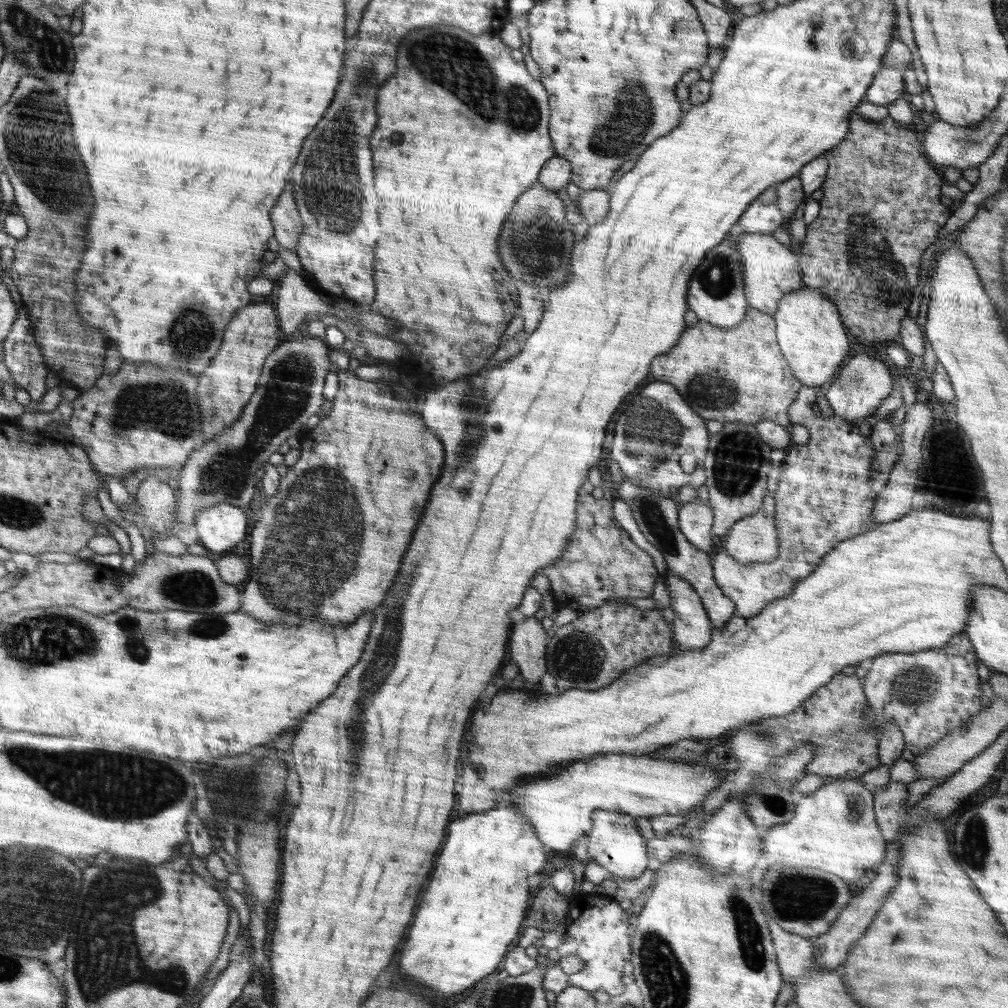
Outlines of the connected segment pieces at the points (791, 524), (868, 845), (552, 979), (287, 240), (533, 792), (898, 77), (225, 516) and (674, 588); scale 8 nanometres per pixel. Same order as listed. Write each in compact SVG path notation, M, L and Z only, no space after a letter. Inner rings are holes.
M803 386L796 400L790 404L788 418L792 424L800 424L809 430L809 441L804 445L794 445L792 452L785 454L782 478L778 482L775 495L775 523L779 534L778 556L771 561L736 562L727 550L716 549L711 563L716 584L735 604L735 614L742 617L757 615L769 602L789 595L803 578L814 572L822 560L839 542L867 533L876 524L873 521L873 508L877 495L868 486L869 468L874 449L871 438L862 435L856 426L848 424L841 417L823 417L812 407L817 404L816 389Z
M855 778L834 781L822 785L813 793L799 796L795 803L794 818L790 822L759 830L760 840L762 840L762 845L760 845L760 848L762 848L762 862L756 864L756 867L760 865L765 874L772 864L796 866L796 868L810 866L835 874L860 889L863 884L859 879L866 874L866 871L874 870L878 865L881 865L884 858L886 858L888 843L879 830L876 817L874 817L873 806L873 789L866 790L866 787Z
M580 891L570 902L566 916L566 938L556 949L550 950L545 959L550 968L544 973L542 988L560 994L568 986L579 986L588 992L602 988L609 995L621 995L625 990L622 983L623 969L631 959L629 915L616 902L612 894L585 894ZM575 956L584 968L573 974L564 973L558 966L562 958Z
M286 186L286 194L278 198L278 204L272 208L274 238L282 248L297 252L299 239L302 236L304 223L295 202L292 186Z
M598 756L590 762L578 762L562 770L562 776L552 776L544 780L534 780L528 784L522 784L514 792L508 792L506 798L515 798L514 806L534 826L536 836L540 838L542 845L547 850L562 851L572 850L581 836L588 835L592 831L592 820L595 810L615 810L635 816L635 818L651 818L653 816L677 814L689 815L694 806L698 806L707 798L707 795L719 786L719 774L707 763L691 761L669 761L668 759L646 758L646 756Z
M882 66L875 74L864 100L872 104L887 106L905 93L903 71Z
M221 502L199 512L195 526L200 544L220 556L244 540L248 522L238 506Z
M666 570L660 577L668 592L675 618L670 622L674 645L682 650L704 648L712 636L713 626L693 586L681 576Z

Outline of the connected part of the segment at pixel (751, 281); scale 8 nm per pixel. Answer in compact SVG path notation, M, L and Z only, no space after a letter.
M746 233L734 239L733 246L741 258L744 294L750 307L772 315L779 300L789 292L804 287L797 254L774 239L773 235Z

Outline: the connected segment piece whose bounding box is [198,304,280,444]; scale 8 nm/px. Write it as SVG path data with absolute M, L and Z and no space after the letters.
M253 304L238 310L229 322L220 352L213 358L209 369L200 374L202 394L198 394L198 404L202 404L202 410L198 410L201 416L204 416L201 421L204 426L203 444L233 425L245 412L250 397L260 384L266 358L274 352L280 342L278 319L270 304Z

